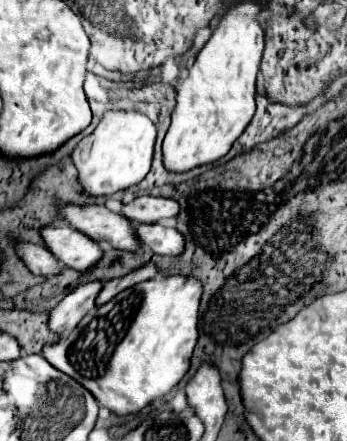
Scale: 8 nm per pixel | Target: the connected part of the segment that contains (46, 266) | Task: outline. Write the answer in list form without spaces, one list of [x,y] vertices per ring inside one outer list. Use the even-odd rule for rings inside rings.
[[[18,244],[18,254],[22,256],[22,260],[26,262],[26,266],[30,268],[32,274],[40,274],[46,278],[62,274],[60,262],[48,248],[40,248],[40,246],[32,246],[32,244]]]

